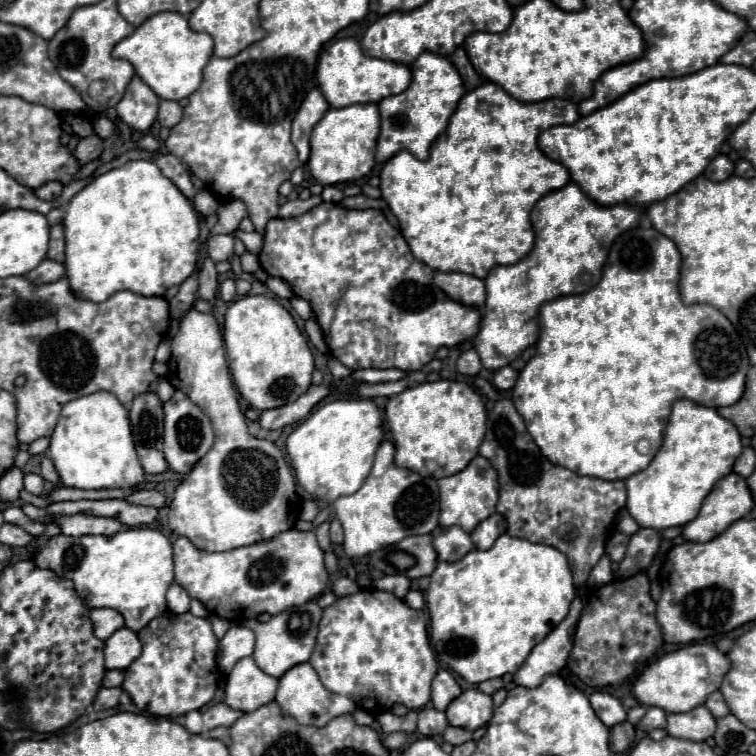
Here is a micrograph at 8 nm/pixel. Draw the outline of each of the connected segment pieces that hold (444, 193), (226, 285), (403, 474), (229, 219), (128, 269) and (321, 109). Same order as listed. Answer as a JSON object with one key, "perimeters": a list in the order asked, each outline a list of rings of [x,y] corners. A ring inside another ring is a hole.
{"perimeters":[[[[482,83],[474,91],[468,91],[450,117],[448,129],[432,143],[434,149],[430,149],[426,161],[400,151],[384,163],[380,173],[382,199],[396,215],[412,255],[434,271],[460,271],[478,279],[484,279],[494,265],[512,265],[526,257],[534,247],[530,223],[534,203],[542,195],[570,183],[566,167],[548,159],[538,149],[538,135],[554,125],[576,123],[578,117],[576,105],[568,99],[522,103],[494,83]]],[[[224,279],[222,283],[220,283],[220,299],[222,301],[234,301],[236,299],[236,281],[234,279]]],[[[384,441],[376,451],[374,467],[364,485],[354,495],[338,497],[332,507],[344,529],[346,555],[350,559],[360,559],[390,543],[398,543],[404,537],[432,533],[438,527],[440,517],[438,483],[436,479],[426,479],[410,469],[396,467],[394,443]]],[[[232,199],[222,203],[218,209],[218,223],[209,232],[209,237],[216,233],[234,233],[244,217],[248,217],[248,207],[244,201]]],[[[150,159],[114,167],[78,191],[64,215],[64,235],[70,289],[76,297],[94,303],[122,289],[144,297],[164,295],[168,287],[192,275],[200,245],[198,215],[190,199]]],[[[312,89],[306,99],[302,101],[294,121],[292,121],[292,143],[300,155],[300,161],[306,163],[308,155],[310,155],[310,131],[312,127],[322,119],[322,115],[330,109],[330,105],[326,103],[326,99],[322,97],[322,93],[318,89]]]]}

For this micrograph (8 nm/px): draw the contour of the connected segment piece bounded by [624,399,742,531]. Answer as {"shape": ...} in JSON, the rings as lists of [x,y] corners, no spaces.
{"shape":[[[688,399],[676,401],[664,427],[662,447],[652,463],[624,481],[628,513],[640,527],[654,527],[656,531],[686,525],[698,515],[702,501],[716,481],[732,473],[732,465],[740,453],[742,443],[738,429],[720,417],[716,409],[696,405]]]}

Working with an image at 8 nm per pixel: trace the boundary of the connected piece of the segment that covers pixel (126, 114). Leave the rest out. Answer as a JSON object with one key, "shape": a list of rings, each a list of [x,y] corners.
{"shape":[[[132,77],[124,97],[116,105],[116,111],[118,117],[132,129],[148,131],[156,121],[158,103],[160,99],[156,97],[156,93],[140,77]]]}

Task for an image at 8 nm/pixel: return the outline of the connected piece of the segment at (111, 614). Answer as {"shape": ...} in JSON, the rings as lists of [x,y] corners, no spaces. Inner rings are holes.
{"shape":[[[92,609],[90,611],[90,621],[92,621],[94,635],[102,641],[106,641],[116,629],[120,629],[124,625],[122,615],[114,609]]]}

